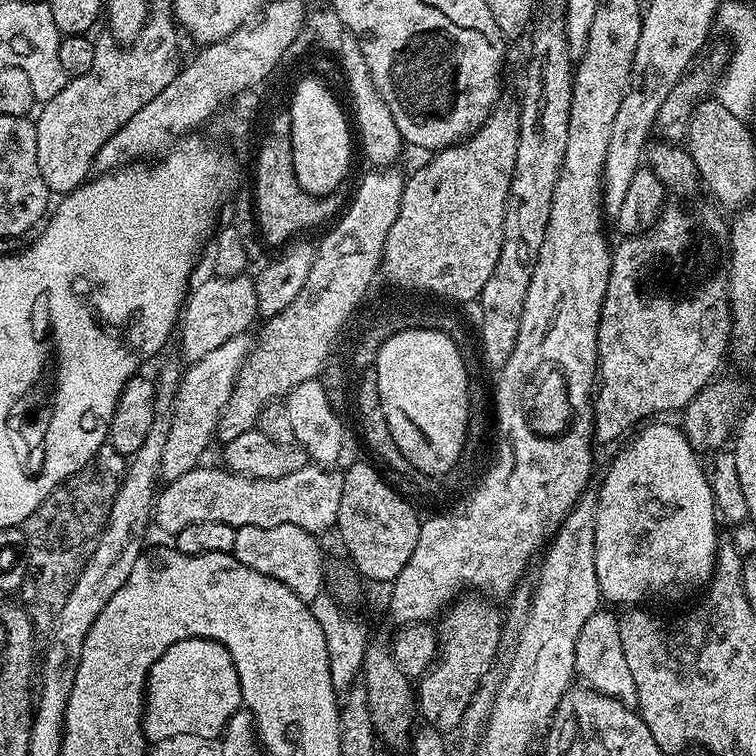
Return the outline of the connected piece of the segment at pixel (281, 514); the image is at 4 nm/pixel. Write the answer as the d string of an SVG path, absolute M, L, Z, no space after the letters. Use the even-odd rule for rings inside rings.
M201 466L190 470L190 474L182 474L182 478L167 481L159 489L154 501L154 524L164 532L175 534L186 530L186 526L194 526L194 522L226 522L226 526L237 529L242 526L282 526L293 524L305 528L310 533L321 534L329 528L335 529L338 518L338 502L342 502L343 475L339 471L329 470L324 466L309 466L302 470L294 470L294 474L286 474L282 478L250 478L229 472L223 466L207 468Z

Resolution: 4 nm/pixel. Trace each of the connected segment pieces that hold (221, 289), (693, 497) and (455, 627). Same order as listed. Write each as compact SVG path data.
M243 274L234 278L213 275L209 279L189 291L178 321L180 352L188 364L198 362L198 358L206 358L206 354L218 350L222 342L230 342L230 338L245 335L249 331L248 327L258 320L256 285L251 275Z
M660 422L644 426L649 428L641 427L631 437L632 445L613 458L604 485L598 488L594 566L600 595L607 603L609 600L612 604L624 604L620 606L640 606L651 596L660 600L680 600L695 588L703 589L716 569L718 513L709 473L696 461L696 449L690 446L677 425L675 428L672 424L656 423Z
M460 598L455 601L439 617L438 620L438 659L435 664L433 664L432 669L429 670L429 672L424 673L423 676L419 677L418 680L418 687L415 689L416 694L416 703L418 705L418 712L419 715L422 717L423 723L425 725L431 726L439 730L439 732L445 733L445 734L451 734L451 732L455 733L457 729L459 729L460 723L462 722L462 718L466 714L466 708L470 706L470 702L474 698L474 694L476 691L479 690L480 684L484 679L489 675L488 672L492 668L492 663L496 660L496 651L501 651L502 648L502 612L500 609L500 612L495 603L491 599L488 598L472 598L476 600L464 600L468 598Z

